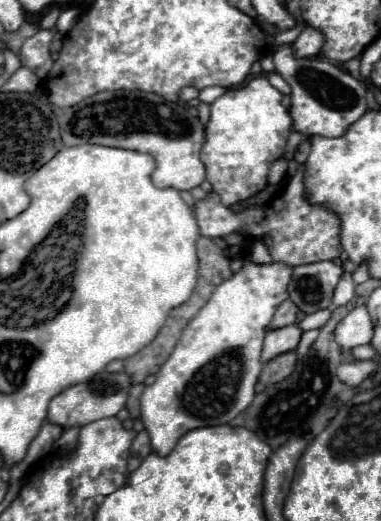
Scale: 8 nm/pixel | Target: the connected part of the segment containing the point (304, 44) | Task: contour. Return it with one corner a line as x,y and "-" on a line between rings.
307,26
299,38
293,42
295,50
297,50
297,58
309,58
309,56
317,56
321,52
325,44
325,36
321,30
313,28
313,26

